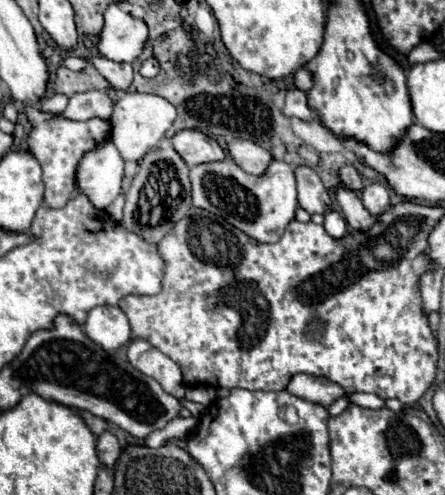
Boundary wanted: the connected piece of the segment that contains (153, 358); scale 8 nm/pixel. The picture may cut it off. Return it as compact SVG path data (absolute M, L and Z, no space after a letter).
M134 340L128 346L128 362L136 366L136 370L152 376L168 394L176 398L184 398L184 380L176 362L156 350L152 344L144 340Z

